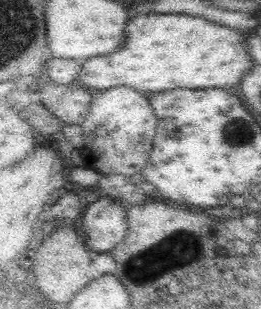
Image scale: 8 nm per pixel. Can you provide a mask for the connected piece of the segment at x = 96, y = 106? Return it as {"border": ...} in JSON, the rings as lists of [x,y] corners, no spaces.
{"border":[[[113,87],[92,99],[86,119],[79,127],[84,134],[84,143],[77,150],[76,157],[82,165],[82,176],[90,178],[117,173],[137,179],[151,157],[158,123],[145,95],[129,87]]]}

